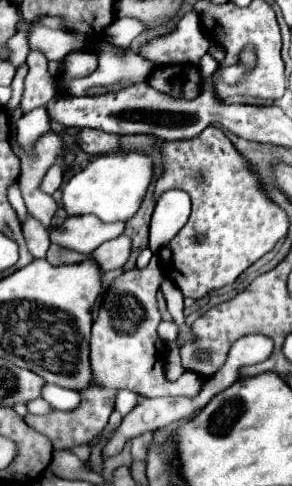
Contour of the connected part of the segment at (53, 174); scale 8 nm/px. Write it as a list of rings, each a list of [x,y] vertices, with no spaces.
[[[52,165],[48,169],[48,173],[44,175],[42,183],[40,183],[40,191],[52,195],[60,187],[60,183],[62,183],[62,167],[60,165]]]

